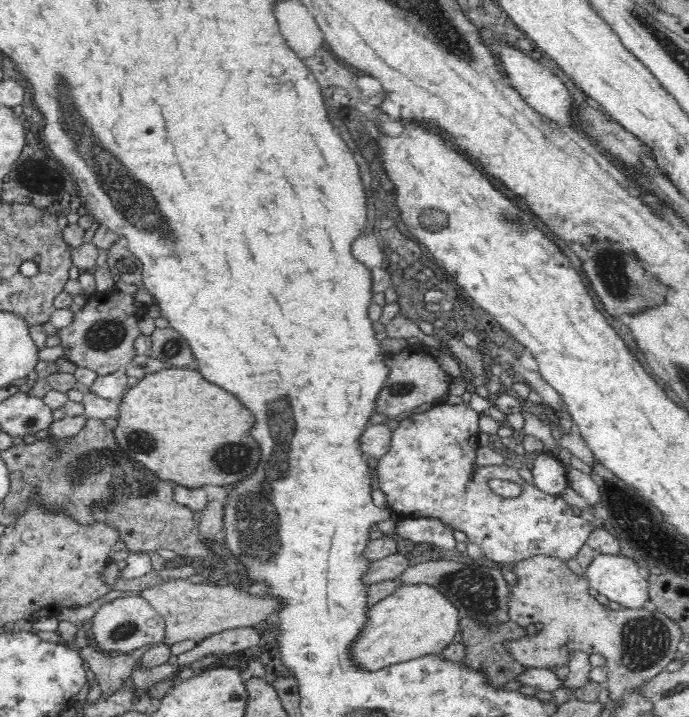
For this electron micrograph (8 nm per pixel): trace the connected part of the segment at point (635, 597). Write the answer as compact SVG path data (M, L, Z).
M595 550L584 568L590 587L623 606L649 605L649 582L634 558Z

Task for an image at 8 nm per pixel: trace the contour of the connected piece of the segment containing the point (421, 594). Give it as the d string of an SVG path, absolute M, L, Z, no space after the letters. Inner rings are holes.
M427 582L400 585L392 594L372 605L369 615L367 627L353 646L355 658L367 668L380 668L392 662L408 660L424 652L442 651L444 646L454 638L461 619L458 607L437 586Z

